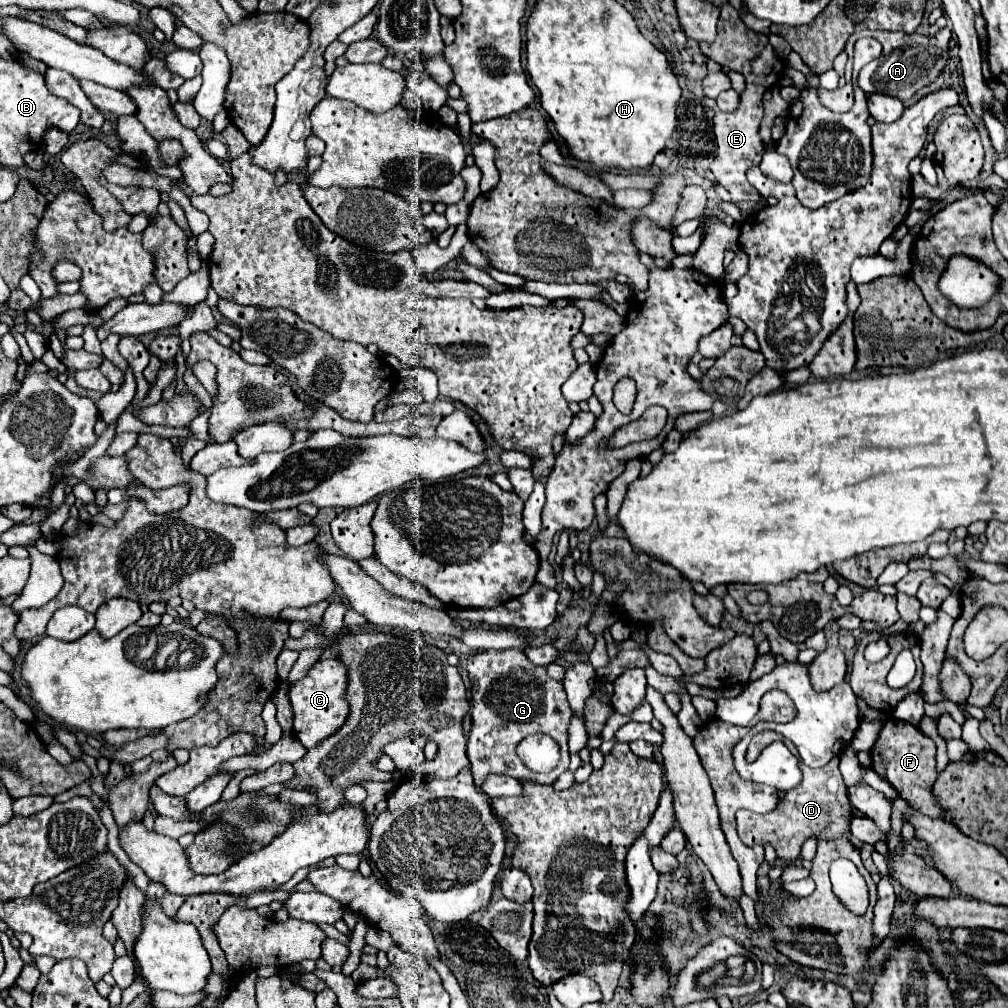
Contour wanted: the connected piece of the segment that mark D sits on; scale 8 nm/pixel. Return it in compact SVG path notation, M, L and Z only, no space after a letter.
M834 757L826 767L820 769L810 769L800 761L800 769L804 773L804 779L800 781L800 785L784 793L784 797L780 799L778 807L772 813L758 815L746 809L736 811L736 827L744 845L756 845L756 843L764 845L764 841L768 841L774 845L778 859L790 861L800 858L802 843L812 835L820 839L850 837L846 833L850 825L850 805L846 785L838 769L838 757Z

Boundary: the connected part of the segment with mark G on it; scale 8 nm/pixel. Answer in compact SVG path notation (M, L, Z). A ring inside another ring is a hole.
M518 649L474 653L466 661L466 671L472 681L472 729L468 733L466 753L474 783L480 787L488 773L502 773L516 779L532 779L552 785L570 765L568 725L572 711L562 681L548 677L546 667L534 665ZM532 733L546 733L560 745L560 761L550 773L530 771L516 755L518 743Z

